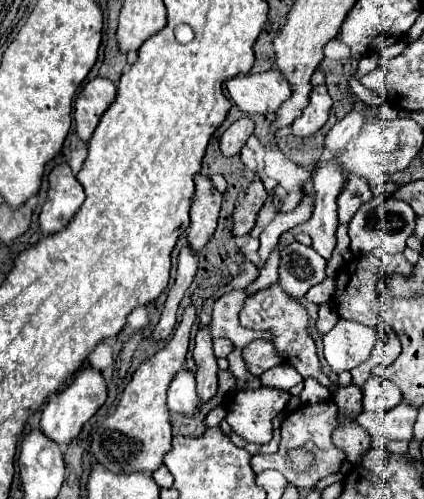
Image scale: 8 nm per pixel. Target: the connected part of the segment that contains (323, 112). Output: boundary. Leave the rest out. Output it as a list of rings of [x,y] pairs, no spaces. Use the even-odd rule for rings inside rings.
[[[324,85],[314,87],[308,99],[308,105],[302,109],[302,115],[292,123],[292,135],[296,137],[314,135],[328,121],[330,107],[332,107],[332,99],[326,87]]]

